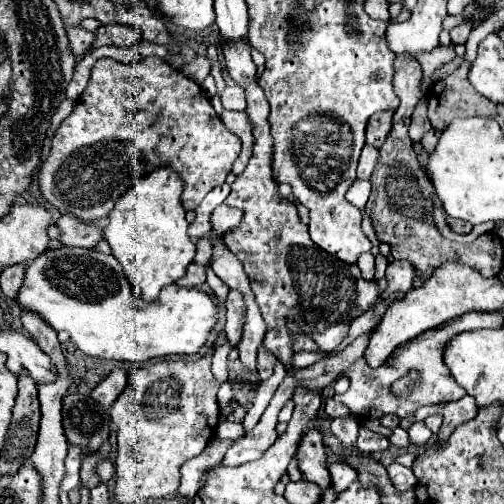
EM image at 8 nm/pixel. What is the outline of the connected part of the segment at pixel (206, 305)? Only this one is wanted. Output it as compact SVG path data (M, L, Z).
M61 246L55 250L43 252L35 258L27 270L25 280L15 298L23 310L41 314L41 318L57 332L67 332L75 346L87 354L107 360L129 360L129 362L147 362L151 358L163 358L169 354L197 354L205 344L209 332L217 324L215 302L197 288L167 286L161 290L155 302L143 302L135 298L127 276L123 274L121 264L111 254L101 254L95 248L73 248Z

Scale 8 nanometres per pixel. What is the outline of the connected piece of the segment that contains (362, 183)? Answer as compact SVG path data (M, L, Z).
M355 180L355 184L349 188L349 192L345 196L353 206L363 210L369 194L371 194L371 182L369 180Z

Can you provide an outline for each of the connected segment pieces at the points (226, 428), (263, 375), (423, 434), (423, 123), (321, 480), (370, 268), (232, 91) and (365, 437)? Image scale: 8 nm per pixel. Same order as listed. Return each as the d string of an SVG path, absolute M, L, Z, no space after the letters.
M223 420L219 426L217 426L217 436L219 438L241 438L243 434L243 426L237 424L237 422L229 422L229 420Z
M259 348L259 354L257 354L257 372L259 372L259 380L267 380L271 378L273 370L275 370L275 364L277 364L277 358L267 352L265 348Z
M415 422L411 428L409 428L409 438L411 438L411 444L427 444L431 440L433 432L423 424L423 422Z
M421 98L413 110L413 116L411 116L411 126L409 126L409 136L413 142L419 142L421 136L431 130L431 122L427 118L427 100Z
M307 430L307 434L301 438L297 448L297 458L299 458L299 468L305 480L315 482L321 488L327 488L331 484L331 478L325 466L325 458L327 458L325 446L317 430Z
M371 252L361 254L359 260L357 260L357 266L361 268L361 272L363 272L363 276L365 276L367 280L373 278L373 274L375 274L375 258L373 258Z
M227 86L221 92L221 102L223 102L225 110L243 110L247 104L241 86Z
M359 428L359 438L357 438L357 448L359 452L363 454L375 454L375 452L381 452L381 450L387 450L389 448L389 438L373 432L373 430L367 430L367 428Z

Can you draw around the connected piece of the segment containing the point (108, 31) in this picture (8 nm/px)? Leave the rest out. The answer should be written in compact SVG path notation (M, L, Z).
M107 24L97 28L97 40L93 42L93 48L99 46L135 46L141 40L141 34L127 24Z

